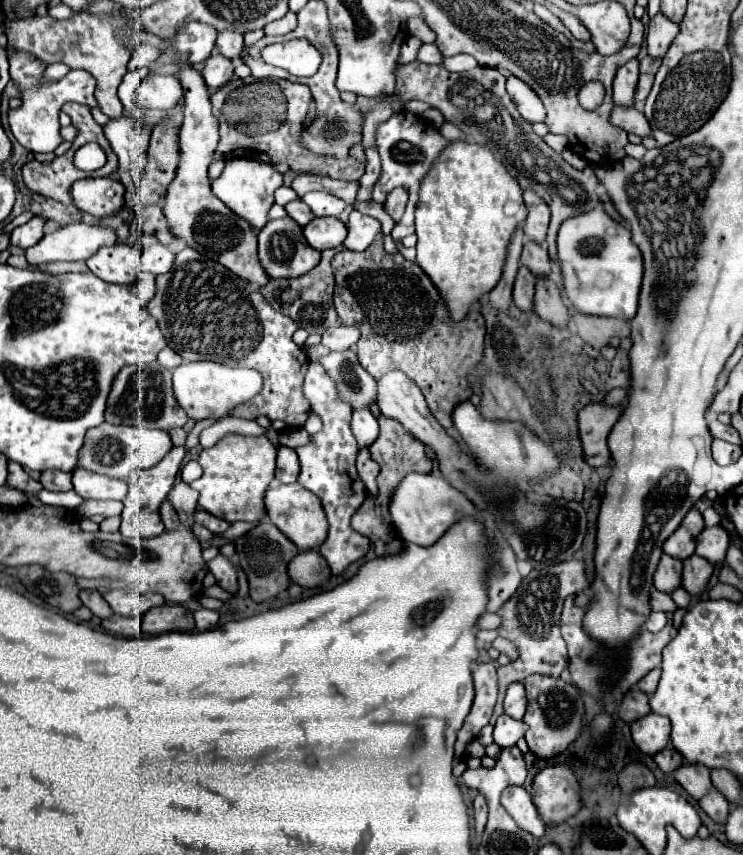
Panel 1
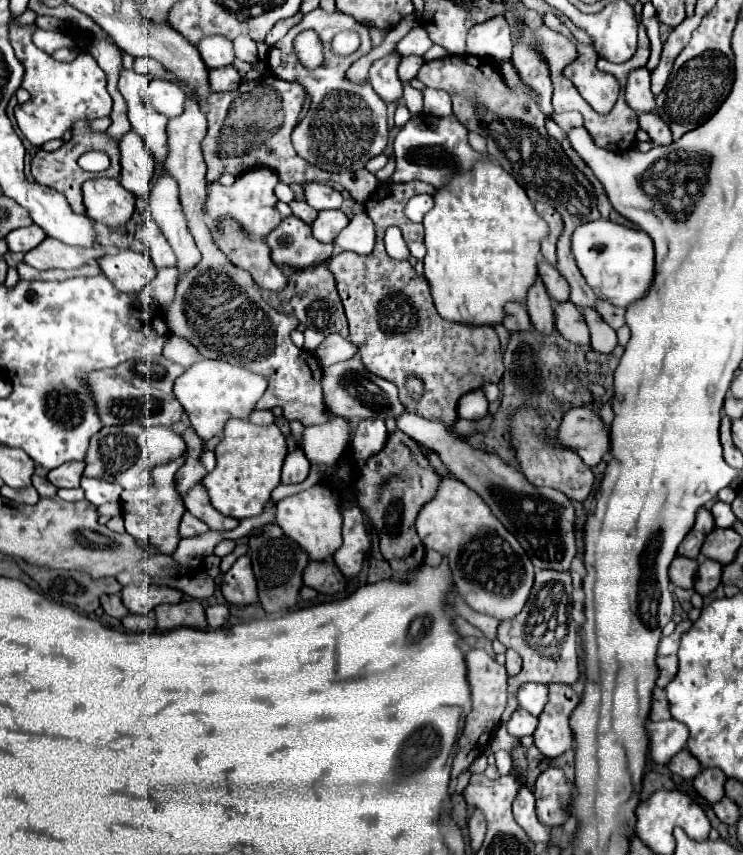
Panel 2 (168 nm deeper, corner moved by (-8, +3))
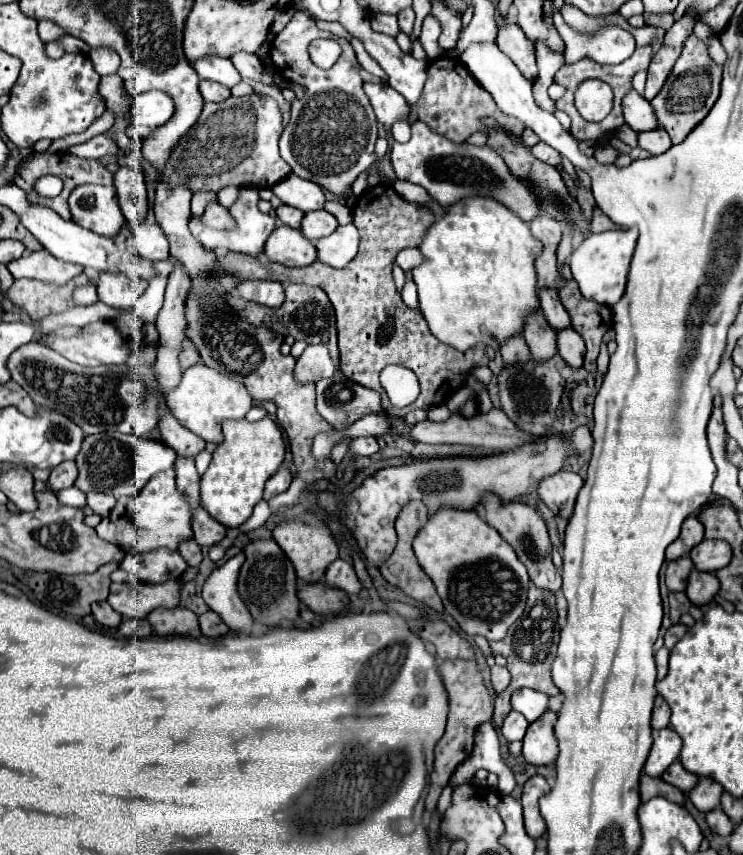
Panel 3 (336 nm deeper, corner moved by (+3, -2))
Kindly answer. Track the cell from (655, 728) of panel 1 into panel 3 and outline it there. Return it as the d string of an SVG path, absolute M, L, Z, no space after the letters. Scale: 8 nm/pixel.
M653 729L653 747L645 761L645 773L651 777L661 777L663 771L679 757L681 751L681 737L671 729Z

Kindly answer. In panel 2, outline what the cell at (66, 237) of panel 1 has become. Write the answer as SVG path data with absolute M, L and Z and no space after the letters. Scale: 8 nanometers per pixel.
M44 238L40 246L24 254L24 262L36 270L48 268L62 268L74 270L84 266L88 260L98 260L104 256L102 248L80 248L80 246L66 246L54 238Z

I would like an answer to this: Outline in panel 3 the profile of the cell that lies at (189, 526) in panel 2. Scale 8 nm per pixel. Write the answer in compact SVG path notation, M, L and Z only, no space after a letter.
M187 539L187 541L183 541L183 543L179 545L179 553L181 553L181 557L183 557L191 567L199 565L201 559L203 559L203 555L201 555L201 547L195 543L195 539Z

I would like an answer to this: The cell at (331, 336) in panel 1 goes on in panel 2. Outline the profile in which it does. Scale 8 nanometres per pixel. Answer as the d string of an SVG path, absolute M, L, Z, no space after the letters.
M338 334L326 336L324 342L314 350L314 356L318 358L322 368L328 368L336 362L350 360L354 354L356 354L356 346Z

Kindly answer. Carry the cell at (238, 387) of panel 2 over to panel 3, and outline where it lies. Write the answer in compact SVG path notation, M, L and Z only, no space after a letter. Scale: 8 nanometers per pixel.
M197 363L193 367L185 369L179 385L175 389L167 391L165 401L167 401L167 407L171 409L171 413L175 415L175 419L179 419L179 423L183 423L183 427L193 431L207 443L215 443L215 445L223 441L221 423L225 419L243 419L245 413L253 405L253 399L251 399L247 387L243 387L243 383L235 383L227 375L213 371L211 367L207 367L203 363Z

